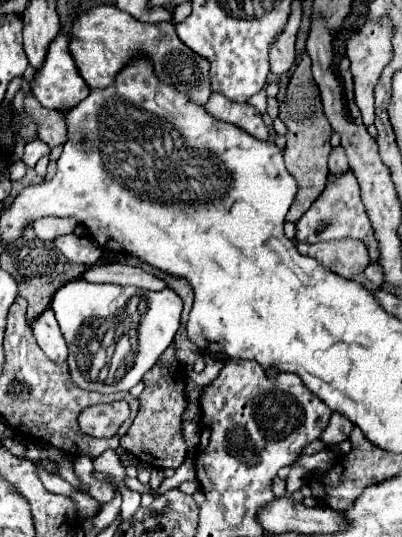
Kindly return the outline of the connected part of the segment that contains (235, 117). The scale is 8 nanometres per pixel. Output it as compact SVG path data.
M211 94L209 102L205 104L205 110L223 122L239 126L241 130L249 132L251 136L255 136L259 140L269 138L269 132L267 132L267 126L263 122L261 114L249 104L237 104L237 102L227 100L221 94Z

